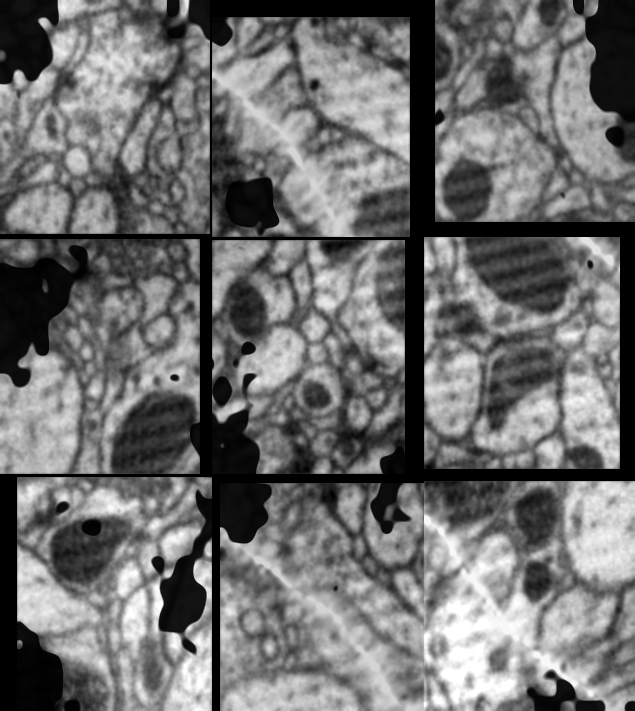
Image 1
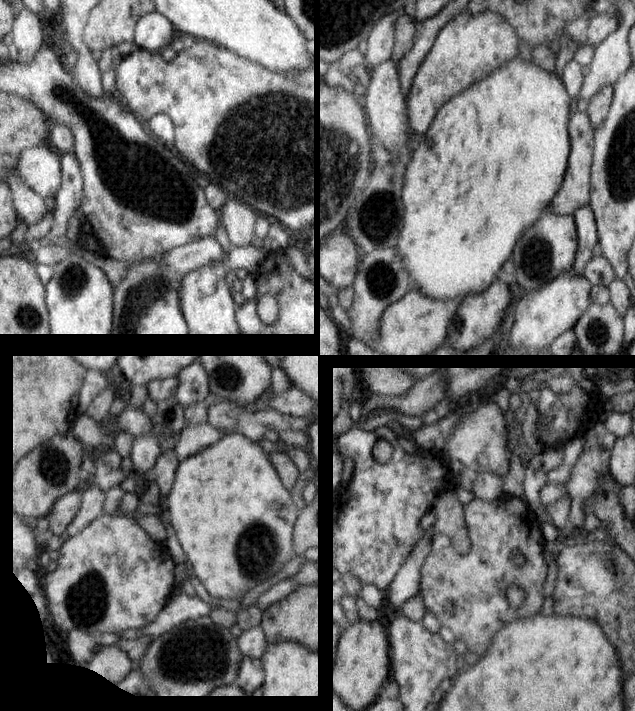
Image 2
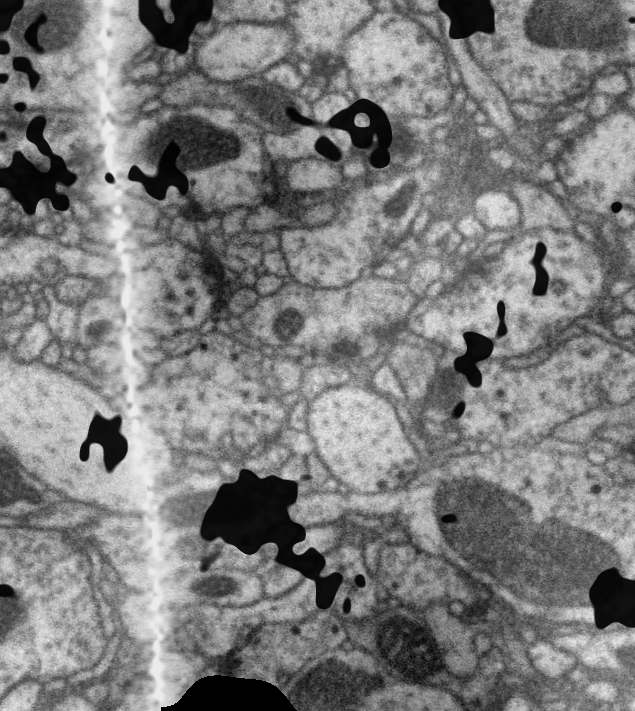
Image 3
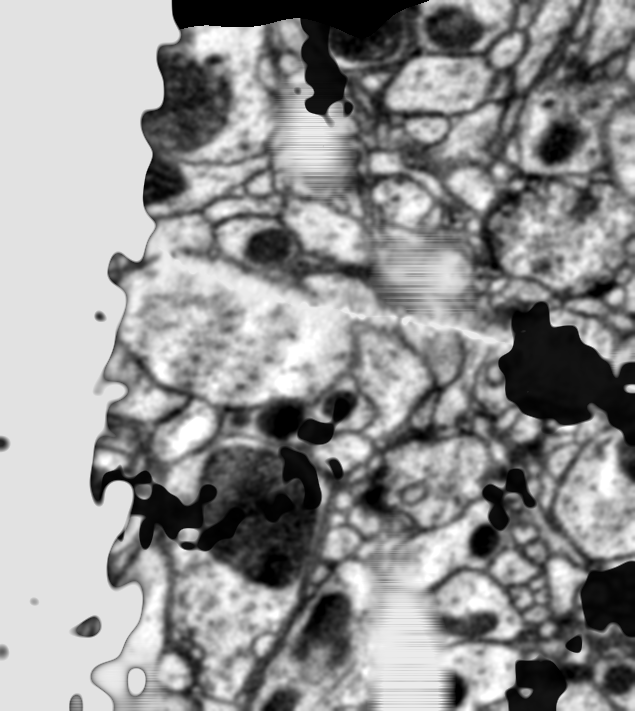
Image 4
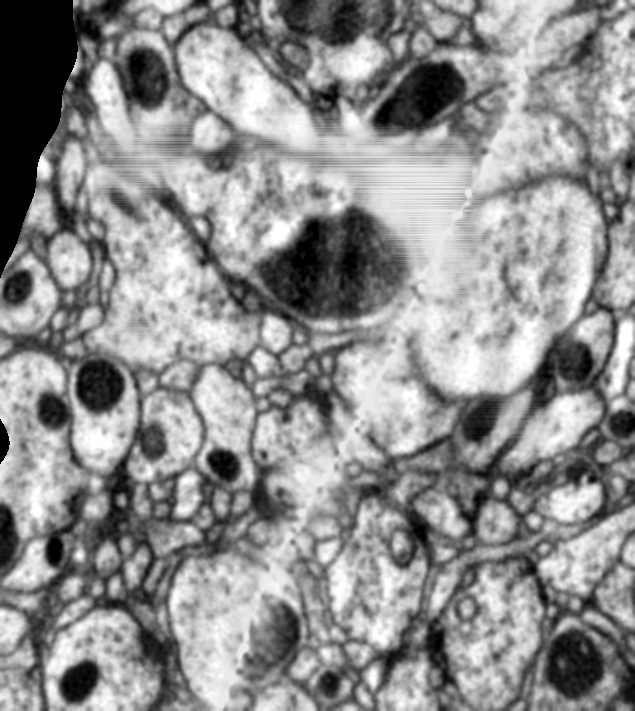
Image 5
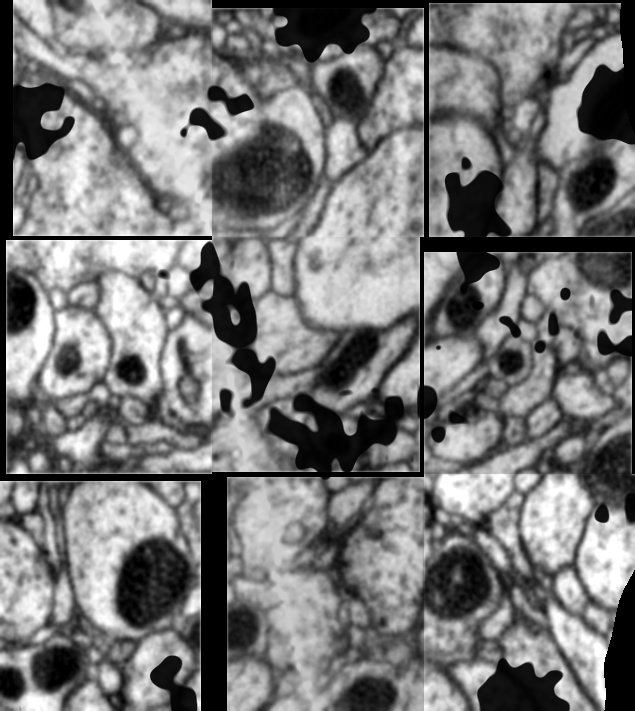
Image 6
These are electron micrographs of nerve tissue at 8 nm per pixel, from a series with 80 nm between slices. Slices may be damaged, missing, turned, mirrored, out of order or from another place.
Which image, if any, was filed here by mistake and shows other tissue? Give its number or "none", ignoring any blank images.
3

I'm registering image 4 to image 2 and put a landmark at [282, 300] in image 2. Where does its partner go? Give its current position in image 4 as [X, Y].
[403, 484]

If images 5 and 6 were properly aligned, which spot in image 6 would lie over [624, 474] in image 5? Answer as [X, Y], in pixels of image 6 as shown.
[509, 411]

